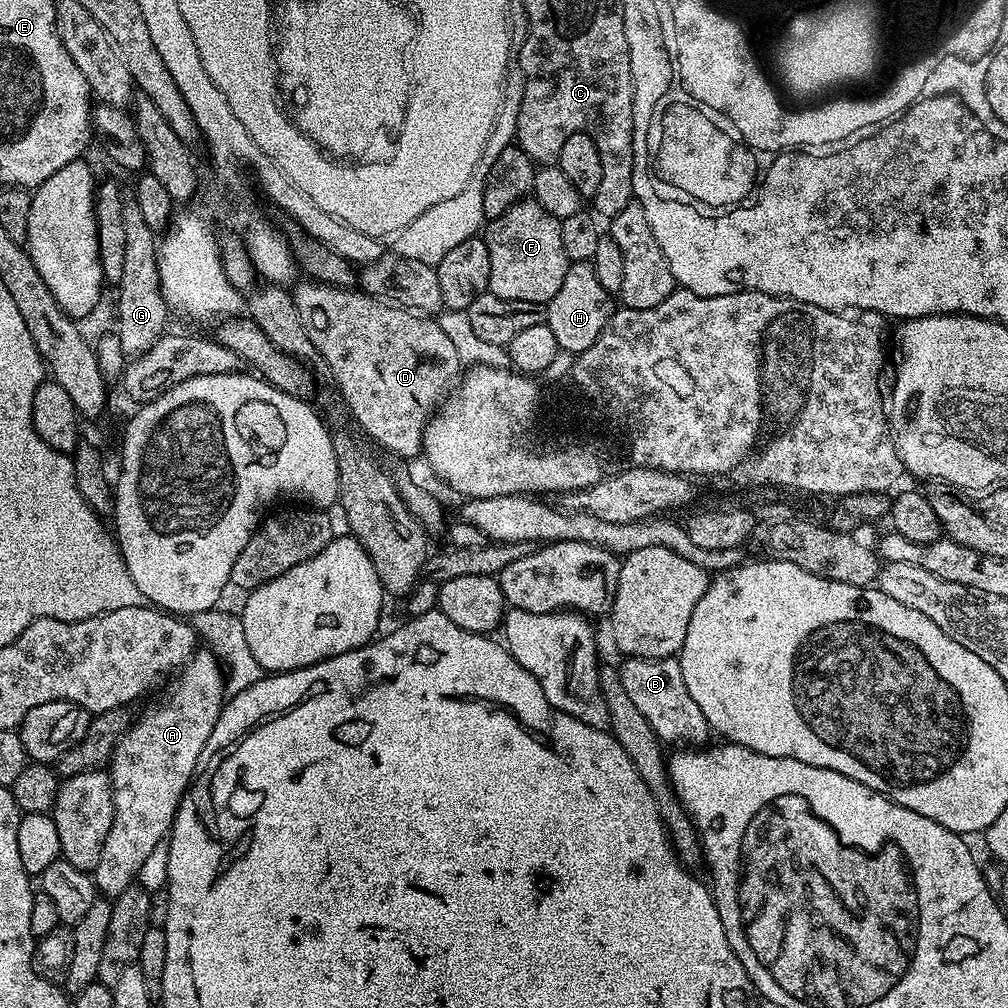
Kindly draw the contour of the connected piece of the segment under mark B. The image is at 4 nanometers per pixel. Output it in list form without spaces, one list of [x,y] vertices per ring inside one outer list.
[[[629,656],[619,665],[622,686],[626,686],[626,694],[634,701],[634,706],[642,713],[642,718],[650,722],[654,734],[665,745],[700,746],[710,729],[702,710],[698,710],[698,702],[690,698],[690,690],[686,690],[686,678],[682,678],[682,666],[676,656],[641,660],[639,656]]]

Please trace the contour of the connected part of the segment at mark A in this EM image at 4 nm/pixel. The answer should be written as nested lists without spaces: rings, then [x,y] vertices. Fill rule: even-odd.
[[[205,651],[192,653],[192,658],[171,677],[172,685],[168,693],[157,704],[150,705],[141,716],[137,715],[131,728],[116,744],[110,761],[114,818],[110,834],[106,834],[106,846],[102,846],[102,858],[98,858],[94,873],[96,891],[101,897],[115,898],[122,894],[122,890],[133,887],[146,863],[146,857],[154,851],[154,846],[165,843],[172,831],[172,820],[176,817],[180,800],[196,773],[196,764],[214,730],[214,722],[218,722],[220,712],[224,709],[225,669],[211,651]]]

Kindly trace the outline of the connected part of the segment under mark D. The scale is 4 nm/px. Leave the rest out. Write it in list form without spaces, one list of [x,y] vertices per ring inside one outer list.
[[[311,278],[301,279],[295,285],[294,299],[298,315],[302,318],[302,326],[306,326],[308,340],[314,342],[317,357],[321,361],[324,359],[328,363],[328,368],[332,371],[332,376],[336,379],[336,384],[340,387],[340,392],[344,395],[345,402],[348,403],[349,414],[386,451],[393,452],[396,456],[419,457],[424,447],[424,431],[426,430],[428,421],[432,419],[440,405],[447,400],[449,392],[452,391],[454,385],[462,375],[462,361],[458,350],[454,350],[454,342],[450,342],[450,337],[442,330],[440,323],[435,319],[429,318],[427,315],[417,314],[407,308],[401,308],[400,305],[393,304],[387,299],[379,296],[370,296],[363,290],[357,290],[356,288],[335,288],[332,284],[321,284],[320,281]]]

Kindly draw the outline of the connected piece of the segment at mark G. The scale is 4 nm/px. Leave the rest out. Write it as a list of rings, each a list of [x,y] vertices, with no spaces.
[[[134,202],[125,203],[122,219],[123,229],[126,230],[125,262],[122,278],[118,283],[120,297],[116,300],[114,332],[120,337],[125,357],[135,358],[153,348],[169,331],[170,305],[164,301],[164,295],[160,293],[160,275],[156,261],[157,233],[146,226],[146,221]]]

